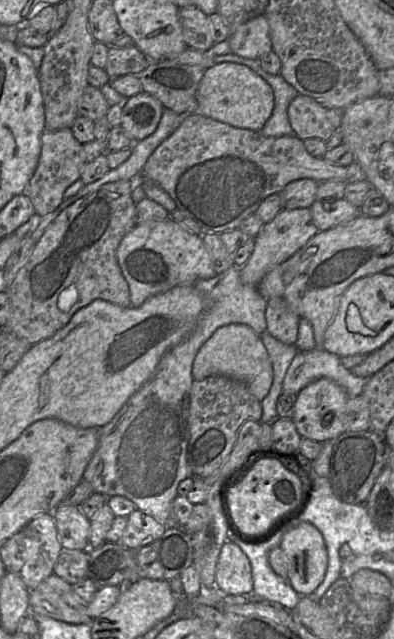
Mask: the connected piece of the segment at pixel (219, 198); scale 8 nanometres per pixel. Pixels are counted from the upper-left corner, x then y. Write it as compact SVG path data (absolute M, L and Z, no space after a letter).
M194 112L186 115L177 129L166 139L164 140L150 155L146 164L144 165L141 175L142 177L150 182L153 182L164 189L174 200L176 208L184 212L187 216L192 218L201 228L203 233L216 233L220 234L224 231L238 229L241 222L254 214L258 209L259 205L264 199L268 196L280 193L287 184L299 180L299 179L312 179L317 182L335 180L348 182L350 180L360 180L363 177L359 177L360 169L356 165L355 161L352 165L353 167L348 168L345 166L336 166L333 165L323 157L313 157L305 149L303 140L299 139L295 135L292 136L282 136L282 137L266 137L262 135L259 131L252 131L249 129L241 129L230 126L228 124L213 120L209 117L206 117L199 112Z

